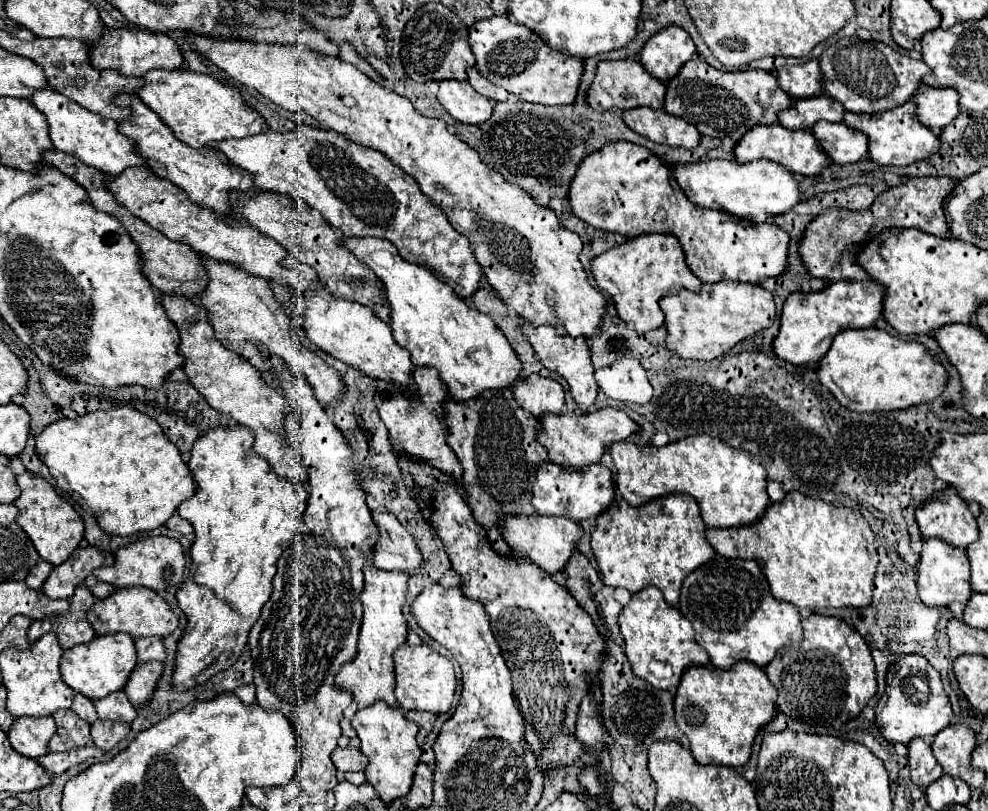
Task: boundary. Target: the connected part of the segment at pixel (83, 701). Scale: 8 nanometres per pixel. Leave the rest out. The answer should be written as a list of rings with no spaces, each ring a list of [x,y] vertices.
[[[75,695],[71,709],[73,709],[81,719],[85,719],[87,723],[93,723],[93,721],[97,719],[97,713],[95,713],[95,707],[93,707],[93,701],[87,699],[87,697],[83,697],[83,695]]]

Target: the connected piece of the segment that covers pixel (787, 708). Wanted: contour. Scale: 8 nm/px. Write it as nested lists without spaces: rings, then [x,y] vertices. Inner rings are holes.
[[[811,615],[803,619],[803,641],[797,647],[783,649],[765,667],[765,673],[779,693],[777,709],[815,731],[841,729],[847,721],[859,717],[877,693],[871,651],[865,639],[839,617]]]

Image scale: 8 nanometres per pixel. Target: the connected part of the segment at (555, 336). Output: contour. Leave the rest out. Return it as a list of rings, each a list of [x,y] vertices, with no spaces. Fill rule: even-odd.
[[[523,321],[523,329],[525,329],[527,337],[529,337],[529,343],[535,349],[535,355],[541,359],[541,363],[549,371],[559,373],[559,377],[563,377],[567,381],[573,401],[581,407],[581,411],[589,411],[593,407],[593,403],[595,403],[599,387],[595,383],[595,375],[593,375],[595,369],[593,369],[589,347],[587,347],[585,339],[569,339],[569,335],[565,335],[565,331],[561,331],[561,327],[543,325],[543,327],[533,329],[531,323],[525,323],[525,321]]]

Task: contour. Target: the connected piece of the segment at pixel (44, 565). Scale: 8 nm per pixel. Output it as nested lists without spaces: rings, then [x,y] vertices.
[[[39,561],[35,567],[31,567],[29,575],[25,577],[25,583],[27,583],[29,587],[33,587],[35,591],[39,591],[41,585],[43,585],[43,581],[47,579],[47,575],[49,575],[51,569],[53,569],[51,563],[47,563],[47,561]]]

